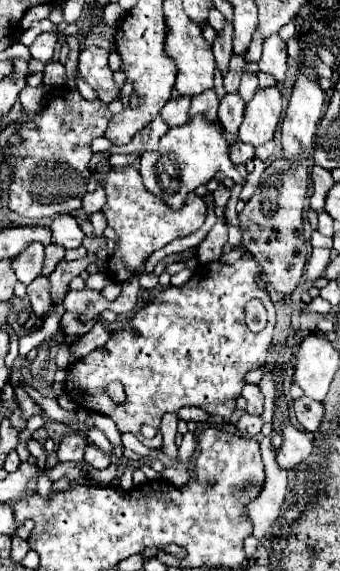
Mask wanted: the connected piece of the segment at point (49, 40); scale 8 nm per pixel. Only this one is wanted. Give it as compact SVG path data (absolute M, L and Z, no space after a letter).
M52 31L40 33L40 35L36 37L36 41L30 45L32 57L38 59L38 61L48 63L48 61L52 59L52 55L54 55L54 45L56 45L56 41L58 41L58 39L56 39L56 33L52 33Z

